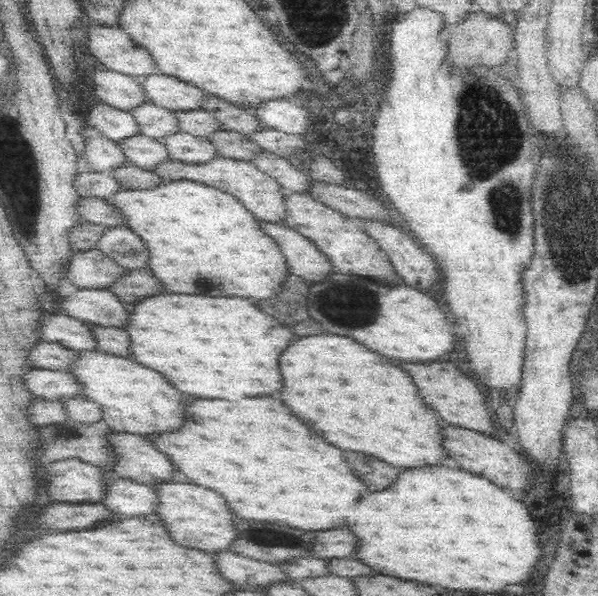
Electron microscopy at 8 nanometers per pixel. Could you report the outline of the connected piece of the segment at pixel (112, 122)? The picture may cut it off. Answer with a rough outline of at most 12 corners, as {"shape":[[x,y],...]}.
{"shape":[[100,102],[90,127],[118,143],[144,135],[132,111]]}

